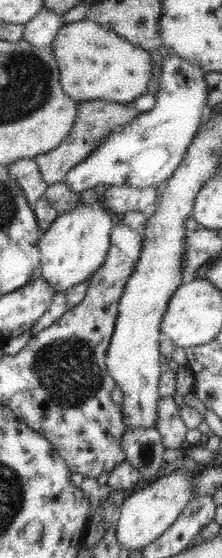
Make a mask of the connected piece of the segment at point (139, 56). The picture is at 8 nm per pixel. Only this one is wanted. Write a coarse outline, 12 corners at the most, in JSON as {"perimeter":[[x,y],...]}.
{"perimeter":[[89,20],[48,48],[63,92],[127,104],[149,92],[148,51]]}

